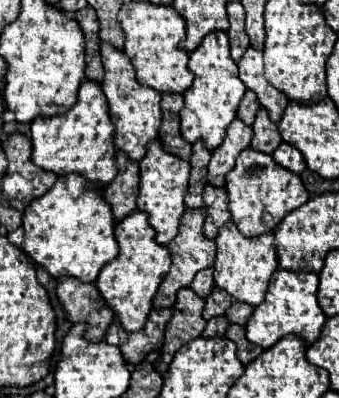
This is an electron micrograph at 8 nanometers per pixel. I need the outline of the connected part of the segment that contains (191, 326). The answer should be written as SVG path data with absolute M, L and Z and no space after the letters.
M185 287L177 293L177 303L173 307L173 317L165 327L165 341L161 347L161 359L157 361L157 371L161 375L167 373L167 367L173 359L173 355L177 353L177 349L185 343L189 343L191 339L199 337L201 331L205 329L207 321L201 317L203 313L203 299L193 293L193 289Z

